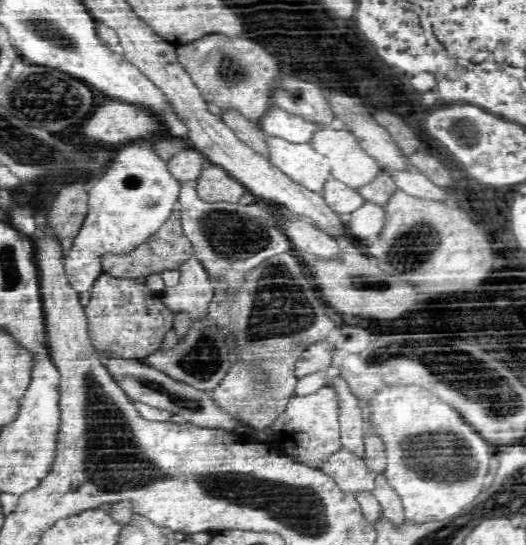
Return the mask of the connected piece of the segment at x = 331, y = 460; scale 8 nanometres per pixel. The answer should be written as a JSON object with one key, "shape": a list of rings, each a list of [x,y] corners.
{"shape":[[[342,447],[319,463],[317,469],[333,477],[343,491],[351,492],[355,496],[361,491],[372,493],[374,480],[378,475],[370,472],[363,457],[357,458]]]}

